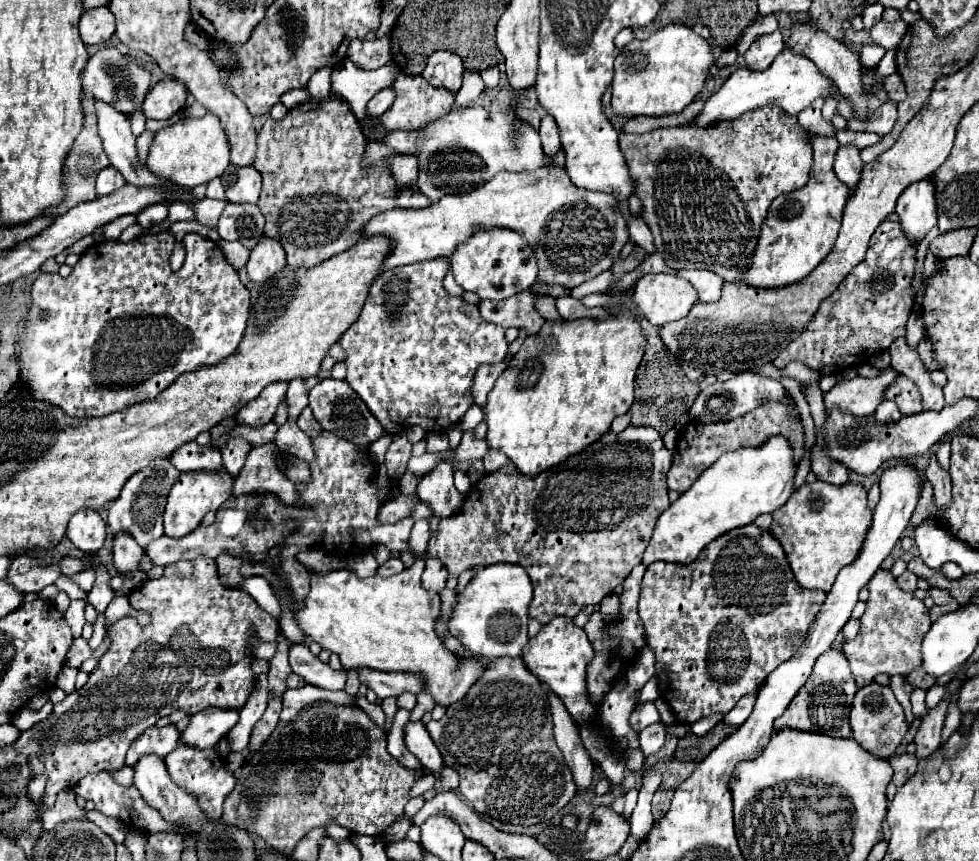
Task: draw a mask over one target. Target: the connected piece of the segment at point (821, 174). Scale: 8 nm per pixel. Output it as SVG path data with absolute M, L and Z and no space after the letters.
M815 136L813 142L813 166L809 172L809 182L799 190L775 198L767 210L757 248L751 254L751 264L741 278L749 286L773 290L797 284L821 264L835 244L843 208L849 198L847 186L839 182L833 172L833 160L835 152L839 150L839 142L827 136Z

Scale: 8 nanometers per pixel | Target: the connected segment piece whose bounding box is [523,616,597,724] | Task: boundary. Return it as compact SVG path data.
M559 616L551 620L551 624L545 624L535 638L527 642L527 648L523 648L523 660L525 666L535 674L541 682L545 682L551 692L555 692L563 704L567 706L569 714L575 718L575 722L591 722L595 720L595 704L587 700L587 664L593 656L595 648L591 640L587 640L587 634L581 626L575 626L573 618L567 620L567 616Z

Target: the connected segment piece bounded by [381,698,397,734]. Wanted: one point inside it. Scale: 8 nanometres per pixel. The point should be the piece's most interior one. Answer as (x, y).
(388, 705)

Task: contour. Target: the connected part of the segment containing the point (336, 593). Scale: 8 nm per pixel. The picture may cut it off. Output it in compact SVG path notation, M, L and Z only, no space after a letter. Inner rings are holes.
M417 558L411 568L391 578L357 578L349 570L327 576L311 574L311 592L305 608L295 610L301 630L323 650L335 652L343 668L375 668L383 672L415 672L427 680L427 692L437 704L451 706L483 676L481 660L459 660L459 654L445 648L435 632L441 598L421 588L425 558Z

